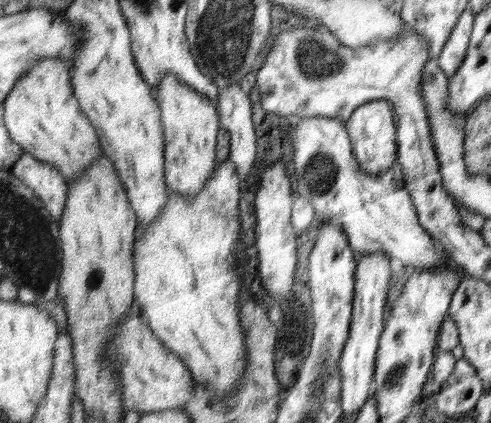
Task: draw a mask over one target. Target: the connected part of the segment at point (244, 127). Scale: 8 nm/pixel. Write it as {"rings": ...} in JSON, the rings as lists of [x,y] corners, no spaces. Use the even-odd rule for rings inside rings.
{"rings":[[[234,83],[225,89],[220,89],[220,95],[215,101],[219,109],[219,126],[229,130],[230,153],[228,159],[236,163],[238,175],[241,175],[241,185],[245,183],[251,166],[255,163],[255,129],[251,123],[251,105],[247,93],[241,91],[240,83]]]}

